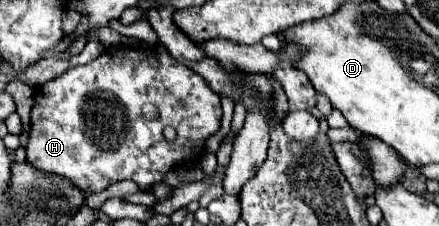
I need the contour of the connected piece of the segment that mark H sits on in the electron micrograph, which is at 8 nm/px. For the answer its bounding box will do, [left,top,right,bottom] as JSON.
[27,47,221,193]

